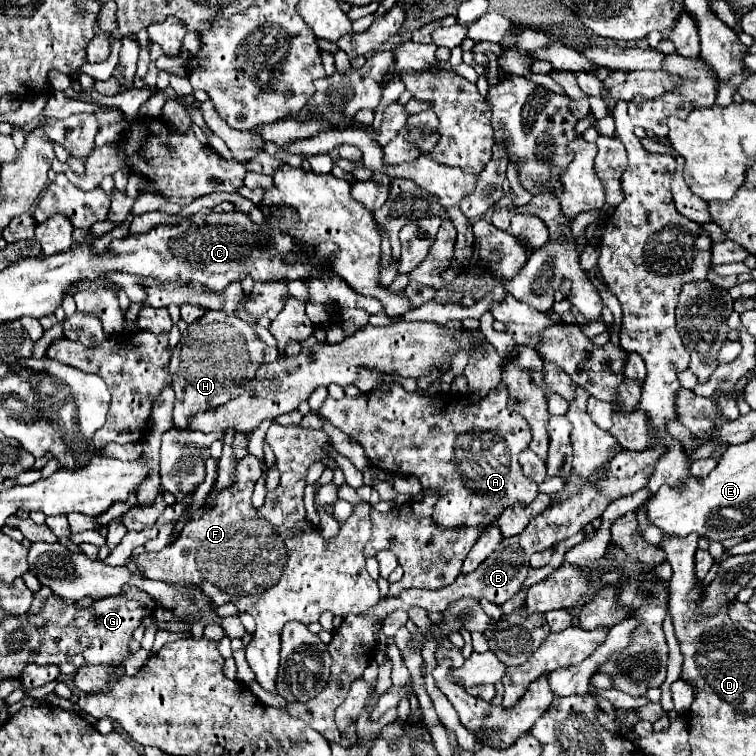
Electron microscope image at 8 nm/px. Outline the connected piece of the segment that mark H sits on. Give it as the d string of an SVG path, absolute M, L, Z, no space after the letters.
M209 310L203 318L195 320L189 324L187 332L181 336L179 344L173 348L169 370L171 370L171 380L173 380L173 390L175 390L175 406L173 406L173 420L179 428L187 428L187 418L199 410L211 410L217 408L231 398L243 394L243 388L249 380L255 378L257 368L263 364L267 344L257 336L257 332L251 328L249 322L229 316L223 310Z

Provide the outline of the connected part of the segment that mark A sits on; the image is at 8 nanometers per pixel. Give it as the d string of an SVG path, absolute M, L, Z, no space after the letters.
M391 386L391 392L383 398L375 394L363 394L357 398L327 398L319 414L335 428L343 430L349 438L357 440L369 458L369 462L391 474L413 474L421 480L425 492L439 496L437 508L433 508L433 522L439 528L465 528L465 526L489 526L513 504L531 504L539 494L539 484L527 478L519 466L519 452L529 446L531 430L527 420L507 410L507 390L503 386L493 388L481 402L473 404L467 398L423 398L419 394L405 392L401 386Z

